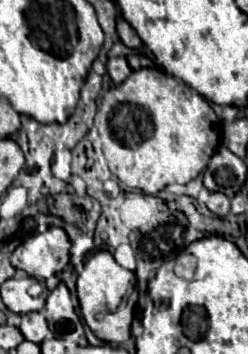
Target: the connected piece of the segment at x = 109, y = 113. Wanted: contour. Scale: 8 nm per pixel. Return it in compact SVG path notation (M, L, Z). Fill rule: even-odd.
M158 68L134 70L120 86L104 92L94 126L100 134L100 148L110 172L122 182L130 180L130 166L150 168L150 192L156 194L168 184L188 184L206 168L218 148L218 132L208 120L210 104L176 80L166 80Z

